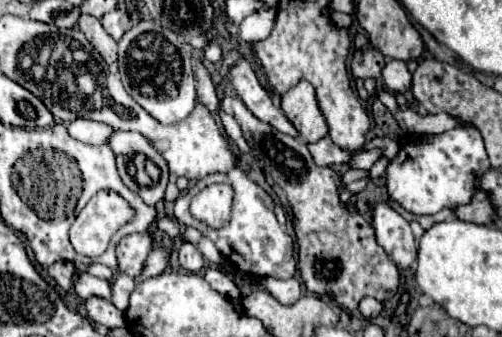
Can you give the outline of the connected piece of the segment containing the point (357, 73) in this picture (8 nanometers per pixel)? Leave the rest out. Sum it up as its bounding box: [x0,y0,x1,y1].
[351,46,385,78]

